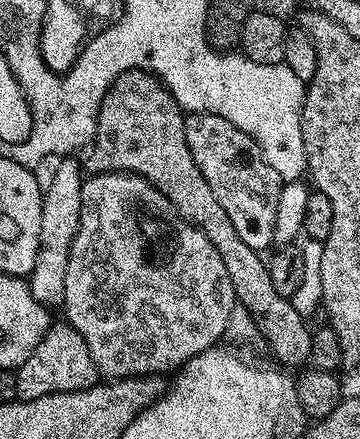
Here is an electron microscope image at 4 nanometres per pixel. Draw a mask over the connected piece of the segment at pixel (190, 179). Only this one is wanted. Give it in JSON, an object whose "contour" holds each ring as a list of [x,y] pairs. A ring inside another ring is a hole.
{"contour":[[[138,70],[120,74],[102,100],[93,148],[90,164],[94,172],[130,172],[144,178],[172,202],[187,222],[206,235],[208,242],[216,246],[220,258],[224,258],[228,278],[232,278],[235,301],[248,310],[257,335],[266,339],[267,346],[279,360],[277,363],[287,369],[305,365],[312,350],[311,325],[306,325],[291,297],[276,291],[267,261],[252,250],[252,246],[240,242],[240,234],[236,234],[220,202],[216,202],[212,186],[208,186],[204,174],[200,174],[200,166],[196,166],[196,158],[192,158],[192,150],[188,150],[186,116],[166,85]]]}

